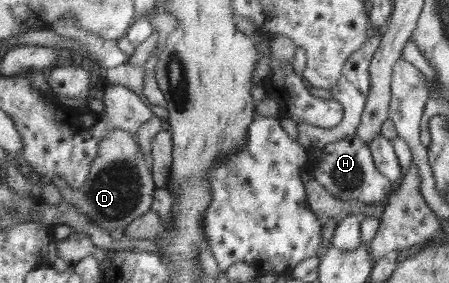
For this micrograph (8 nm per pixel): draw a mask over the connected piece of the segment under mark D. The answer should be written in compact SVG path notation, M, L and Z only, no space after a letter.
M113 128L104 140L100 143L100 153L96 161L92 164L92 169L88 179L84 183L83 188L74 189L69 185L69 191L61 191L65 195L65 199L69 199L74 203L83 213L86 213L95 224L101 229L123 229L126 228L131 221L135 221L137 217L151 211L153 205L153 193L155 193L156 183L154 180L154 173L149 164L144 163L145 153L143 153L142 145L136 139L133 132Z

